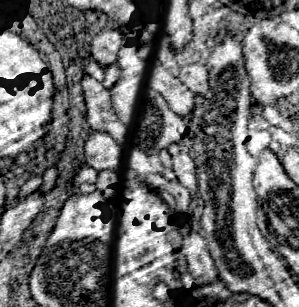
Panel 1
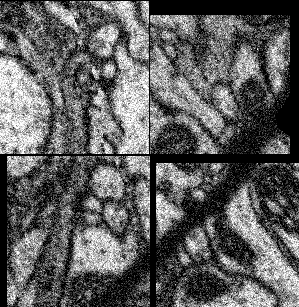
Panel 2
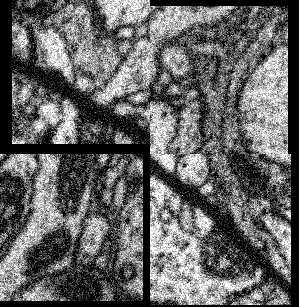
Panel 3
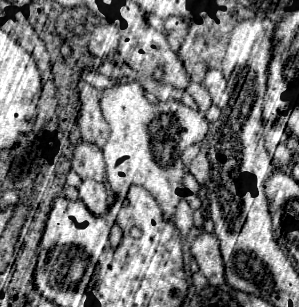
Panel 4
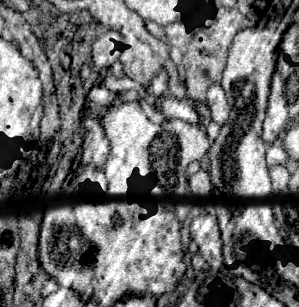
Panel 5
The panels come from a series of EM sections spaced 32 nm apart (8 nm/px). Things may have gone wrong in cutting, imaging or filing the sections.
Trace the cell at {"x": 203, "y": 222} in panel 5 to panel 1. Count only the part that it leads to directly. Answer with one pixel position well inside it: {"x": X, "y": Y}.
{"x": 196, "y": 252}

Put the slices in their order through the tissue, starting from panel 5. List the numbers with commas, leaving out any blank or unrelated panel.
5, 4, 3, 2, 1

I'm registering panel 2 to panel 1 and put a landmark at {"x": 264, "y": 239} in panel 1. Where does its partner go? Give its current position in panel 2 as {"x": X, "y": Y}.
{"x": 257, "y": 218}

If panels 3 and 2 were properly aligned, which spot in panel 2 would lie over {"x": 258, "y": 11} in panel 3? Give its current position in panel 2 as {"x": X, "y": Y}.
{"x": 34, "y": 22}

